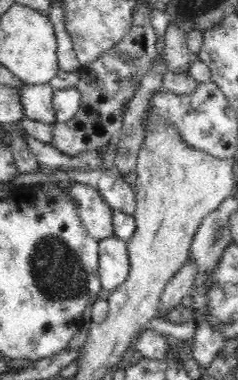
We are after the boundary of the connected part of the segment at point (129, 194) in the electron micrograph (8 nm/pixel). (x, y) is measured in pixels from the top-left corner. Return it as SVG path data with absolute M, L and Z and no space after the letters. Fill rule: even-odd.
M116 168L82 170L82 173L70 173L70 179L95 188L112 210L134 215L136 190L133 179L122 177Z

